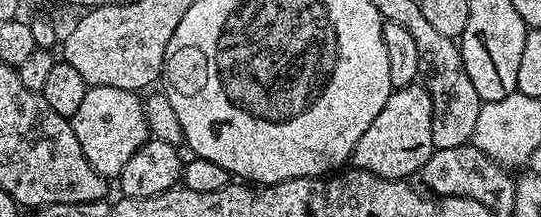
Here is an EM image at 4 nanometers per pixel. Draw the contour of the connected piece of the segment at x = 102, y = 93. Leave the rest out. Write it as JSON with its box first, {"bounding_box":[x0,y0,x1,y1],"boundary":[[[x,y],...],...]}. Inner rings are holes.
{"bounding_box":[72,85,150,179],"boundary":[[[95,85],[87,88],[72,124],[88,163],[92,163],[100,176],[107,179],[117,178],[124,163],[128,163],[128,159],[132,159],[132,155],[136,155],[136,151],[140,151],[142,144],[150,137],[142,102],[143,98],[132,89]]]}

